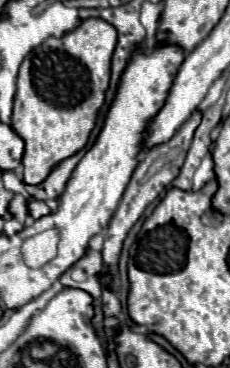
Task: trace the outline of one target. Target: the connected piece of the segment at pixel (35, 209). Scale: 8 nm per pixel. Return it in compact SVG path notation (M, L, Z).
M30 197L30 199L28 199L28 209L30 209L30 215L32 215L34 219L40 219L42 215L50 213L50 209L46 207L46 203L40 203L40 201L38 201L38 199L34 199L34 197Z

